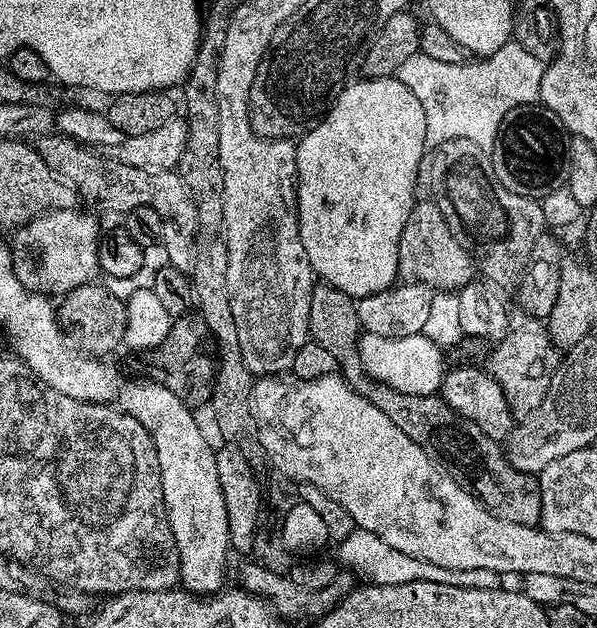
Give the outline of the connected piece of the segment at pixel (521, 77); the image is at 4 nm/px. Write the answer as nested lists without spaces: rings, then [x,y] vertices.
[[[512,40],[482,60],[464,60],[457,64],[445,64],[420,52],[401,64],[397,77],[421,100],[421,108],[425,108],[428,143],[460,138],[473,140],[477,148],[489,152],[507,113],[518,106],[539,102],[544,65],[537,56],[525,52],[521,44]]]

